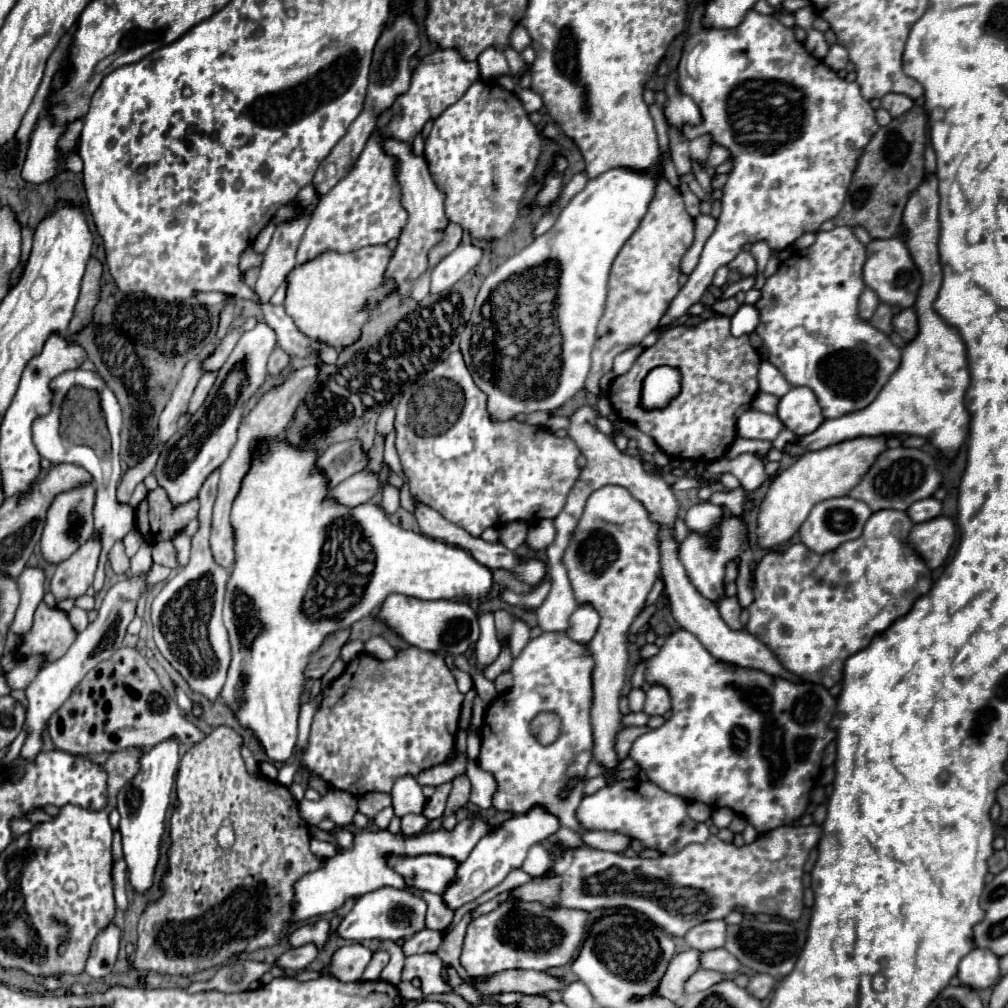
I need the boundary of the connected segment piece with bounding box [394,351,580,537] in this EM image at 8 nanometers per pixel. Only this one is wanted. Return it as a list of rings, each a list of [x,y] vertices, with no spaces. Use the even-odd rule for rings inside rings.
[[[460,351],[452,353],[446,361],[440,361],[420,381],[406,389],[396,407],[394,427],[396,451],[410,481],[412,497],[430,505],[446,521],[462,527],[472,537],[480,537],[488,527],[502,527],[520,519],[528,523],[554,519],[562,511],[566,495],[580,475],[580,467],[576,465],[580,449],[570,437],[560,439],[544,427],[534,427],[516,419],[490,419],[486,409],[486,393],[476,387]]]

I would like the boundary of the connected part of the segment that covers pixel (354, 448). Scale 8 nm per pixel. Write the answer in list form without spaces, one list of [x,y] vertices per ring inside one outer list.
[[[344,441],[336,443],[328,449],[328,457],[320,457],[316,469],[324,473],[328,487],[336,487],[344,479],[362,471],[368,463],[368,457],[362,453],[360,441]]]

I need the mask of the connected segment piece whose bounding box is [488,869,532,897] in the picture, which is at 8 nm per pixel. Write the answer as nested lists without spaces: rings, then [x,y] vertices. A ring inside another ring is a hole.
[[[521,869],[513,870],[498,887],[494,887],[494,889],[490,889],[488,893],[494,897],[494,895],[498,895],[498,893],[502,893],[502,891],[506,891],[506,889],[514,889],[514,887],[520,887],[520,885],[526,885],[528,881],[532,881],[532,877],[526,874]]]

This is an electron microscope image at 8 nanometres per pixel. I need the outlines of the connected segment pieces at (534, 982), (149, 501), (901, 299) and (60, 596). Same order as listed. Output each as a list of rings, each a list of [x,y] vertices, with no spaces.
[[[514,969],[514,971],[496,973],[486,981],[476,981],[476,985],[482,993],[502,993],[502,991],[544,993],[544,991],[562,991],[566,987],[566,981],[550,973]]]
[[[164,489],[150,491],[136,511],[136,525],[148,543],[174,539],[190,519],[196,519],[198,499],[172,509]]]
[[[900,237],[892,239],[874,239],[866,247],[866,265],[864,265],[864,283],[876,291],[882,303],[898,305],[902,309],[910,309],[916,303],[916,295],[922,285],[920,271],[916,269],[904,241]]]
[[[90,539],[70,559],[62,561],[56,567],[56,573],[50,583],[50,591],[56,597],[56,601],[78,599],[88,591],[88,587],[92,587],[98,557],[100,557],[100,543]]]

